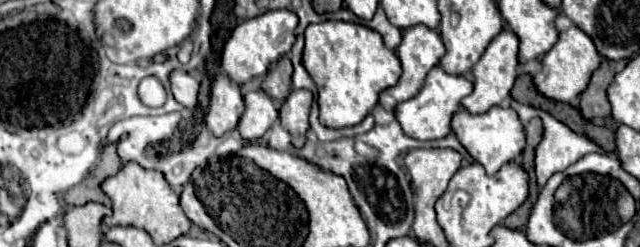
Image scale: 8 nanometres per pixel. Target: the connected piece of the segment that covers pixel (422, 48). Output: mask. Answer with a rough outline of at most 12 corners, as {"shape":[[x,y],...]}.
{"shape":[[425,25],[403,33],[403,75],[379,95],[387,111],[413,99],[439,65],[441,35]]}

